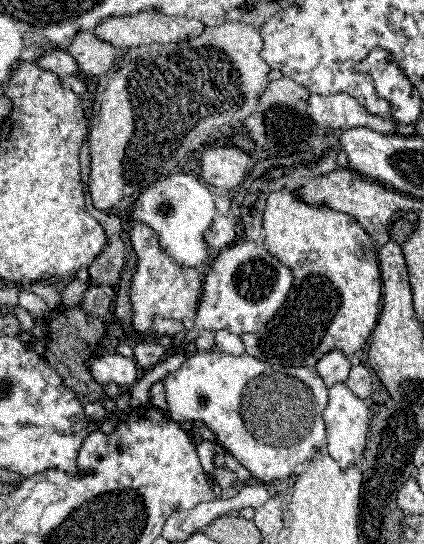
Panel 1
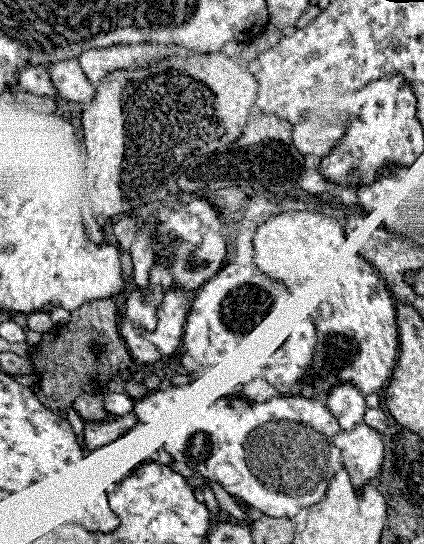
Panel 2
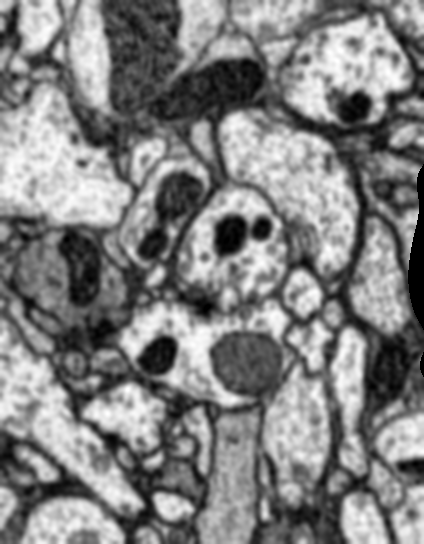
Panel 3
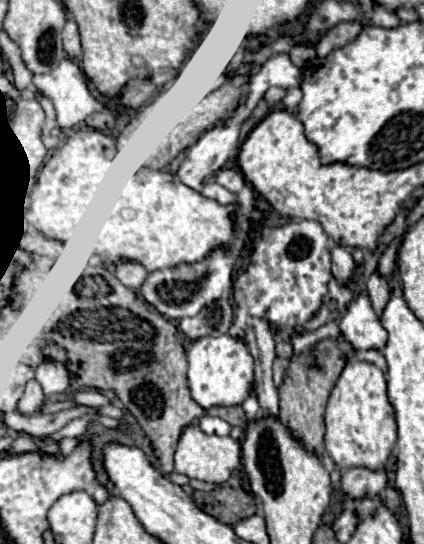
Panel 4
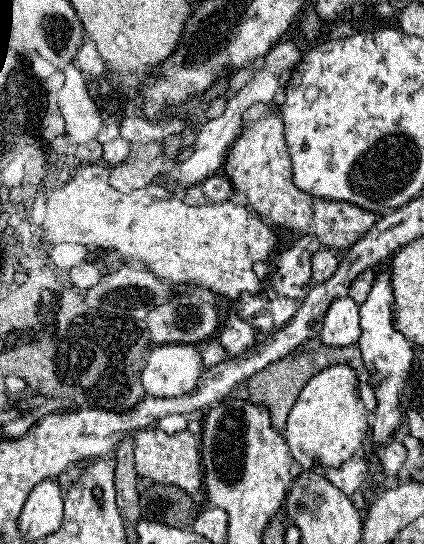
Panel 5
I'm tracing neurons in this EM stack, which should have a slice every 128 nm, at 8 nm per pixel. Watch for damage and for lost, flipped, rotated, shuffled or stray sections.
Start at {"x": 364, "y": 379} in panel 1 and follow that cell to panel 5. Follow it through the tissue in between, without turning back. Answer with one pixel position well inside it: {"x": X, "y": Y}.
{"x": 360, "y": 288}

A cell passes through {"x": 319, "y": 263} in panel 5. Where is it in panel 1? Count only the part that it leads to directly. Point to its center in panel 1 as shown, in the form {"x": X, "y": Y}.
{"x": 334, "y": 368}

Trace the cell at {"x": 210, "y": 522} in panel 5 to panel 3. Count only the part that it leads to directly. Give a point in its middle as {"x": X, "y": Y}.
{"x": 169, "y": 506}

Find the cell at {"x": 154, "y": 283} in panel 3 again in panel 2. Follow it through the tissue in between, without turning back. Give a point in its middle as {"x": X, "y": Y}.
{"x": 172, "y": 316}

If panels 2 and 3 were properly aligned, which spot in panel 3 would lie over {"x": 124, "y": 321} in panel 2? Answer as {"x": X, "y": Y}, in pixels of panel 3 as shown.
{"x": 112, "y": 242}

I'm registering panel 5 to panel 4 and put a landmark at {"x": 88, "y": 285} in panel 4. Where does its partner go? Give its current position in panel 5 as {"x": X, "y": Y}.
{"x": 59, "y": 291}

